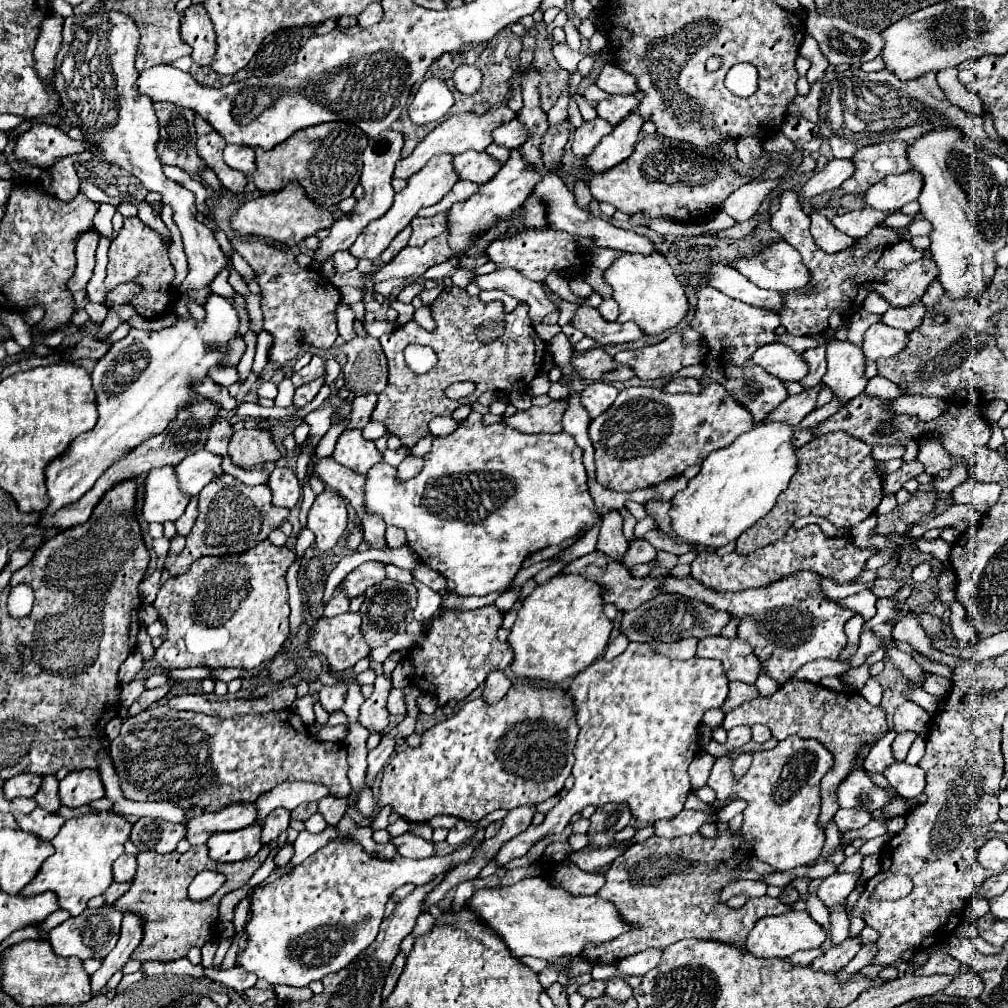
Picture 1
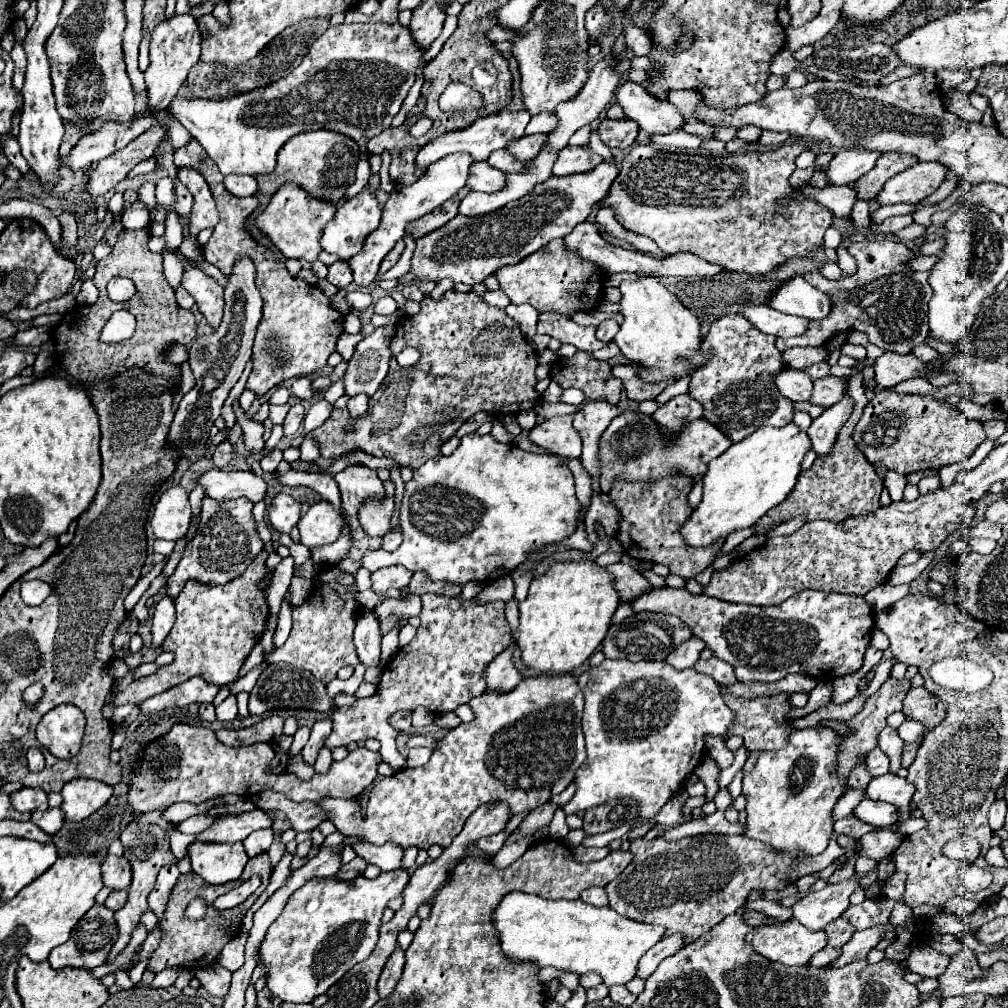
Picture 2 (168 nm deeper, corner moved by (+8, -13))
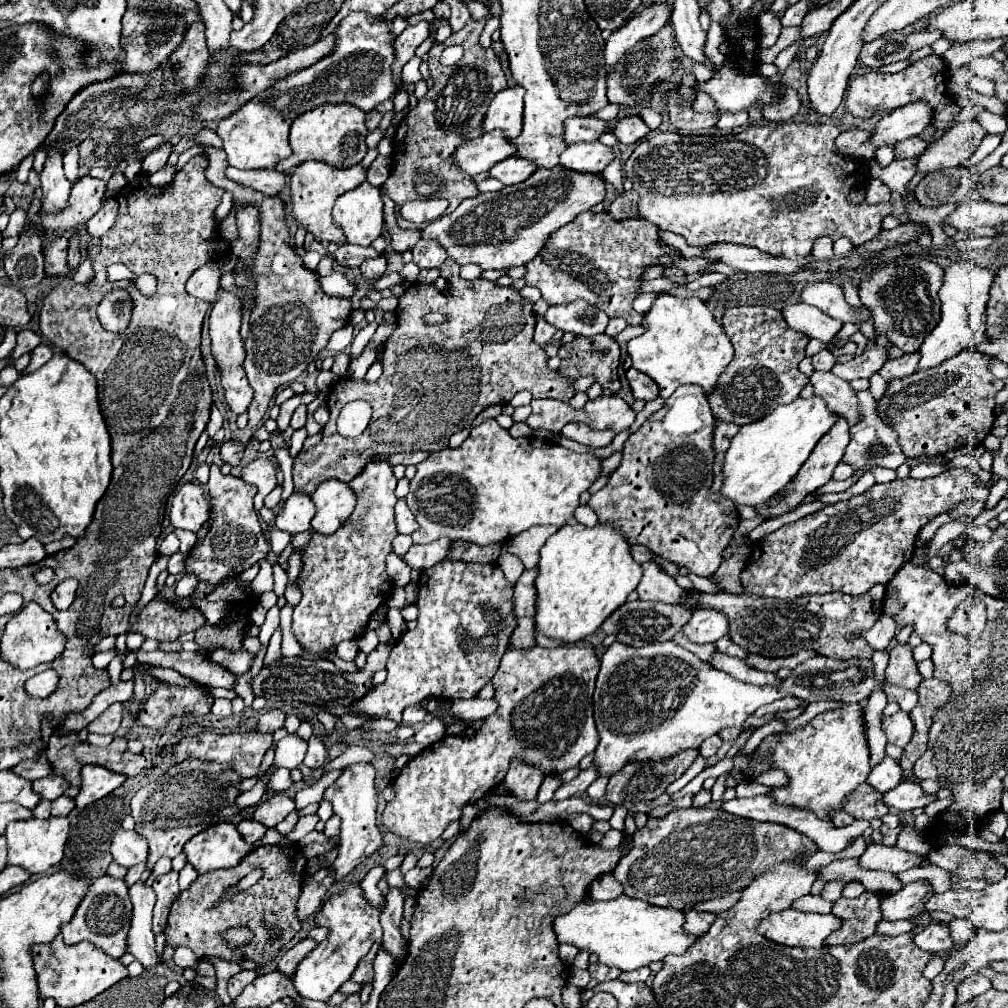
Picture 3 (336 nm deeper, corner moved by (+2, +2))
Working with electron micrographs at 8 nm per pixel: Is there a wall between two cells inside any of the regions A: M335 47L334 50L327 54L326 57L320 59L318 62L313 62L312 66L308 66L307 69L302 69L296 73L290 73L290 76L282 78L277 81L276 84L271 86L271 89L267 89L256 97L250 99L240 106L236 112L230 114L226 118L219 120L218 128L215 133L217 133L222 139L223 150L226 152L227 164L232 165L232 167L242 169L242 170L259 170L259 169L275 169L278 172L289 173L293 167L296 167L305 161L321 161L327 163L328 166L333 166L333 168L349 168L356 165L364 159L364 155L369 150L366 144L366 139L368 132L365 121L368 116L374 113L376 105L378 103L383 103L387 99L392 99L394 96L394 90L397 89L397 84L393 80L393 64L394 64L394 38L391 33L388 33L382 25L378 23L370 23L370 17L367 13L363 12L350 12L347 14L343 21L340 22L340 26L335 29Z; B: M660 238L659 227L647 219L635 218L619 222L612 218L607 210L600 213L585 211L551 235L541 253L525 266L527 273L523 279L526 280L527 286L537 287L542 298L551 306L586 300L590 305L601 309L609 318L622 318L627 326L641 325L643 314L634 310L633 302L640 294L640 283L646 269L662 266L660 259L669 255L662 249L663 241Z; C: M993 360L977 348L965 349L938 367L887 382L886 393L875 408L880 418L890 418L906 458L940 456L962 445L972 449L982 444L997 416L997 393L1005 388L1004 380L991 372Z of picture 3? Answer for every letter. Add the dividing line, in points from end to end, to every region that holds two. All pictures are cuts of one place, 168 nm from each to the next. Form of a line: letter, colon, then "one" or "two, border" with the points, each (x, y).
A: two, border (368, 115), (351, 103), (324, 103), (302, 112), (288, 130), (291, 152), (275, 168)
B: one
C: one

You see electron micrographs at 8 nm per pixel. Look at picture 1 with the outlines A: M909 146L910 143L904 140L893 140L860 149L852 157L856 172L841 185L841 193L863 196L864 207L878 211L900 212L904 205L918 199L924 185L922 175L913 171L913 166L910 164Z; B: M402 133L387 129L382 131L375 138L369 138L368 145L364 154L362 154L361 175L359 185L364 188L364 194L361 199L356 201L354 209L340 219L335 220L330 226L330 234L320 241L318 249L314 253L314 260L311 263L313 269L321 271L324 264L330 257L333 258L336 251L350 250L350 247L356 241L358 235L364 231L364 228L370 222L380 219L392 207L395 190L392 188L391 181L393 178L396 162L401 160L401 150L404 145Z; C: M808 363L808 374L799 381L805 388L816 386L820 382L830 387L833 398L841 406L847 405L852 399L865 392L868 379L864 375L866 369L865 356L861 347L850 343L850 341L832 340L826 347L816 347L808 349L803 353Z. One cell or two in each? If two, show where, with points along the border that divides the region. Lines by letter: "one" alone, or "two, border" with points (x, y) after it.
A: two, border (912, 170), (884, 176), (863, 196)
B: one
C: two, border (825, 347), (826, 369), (821, 377), (822, 381)

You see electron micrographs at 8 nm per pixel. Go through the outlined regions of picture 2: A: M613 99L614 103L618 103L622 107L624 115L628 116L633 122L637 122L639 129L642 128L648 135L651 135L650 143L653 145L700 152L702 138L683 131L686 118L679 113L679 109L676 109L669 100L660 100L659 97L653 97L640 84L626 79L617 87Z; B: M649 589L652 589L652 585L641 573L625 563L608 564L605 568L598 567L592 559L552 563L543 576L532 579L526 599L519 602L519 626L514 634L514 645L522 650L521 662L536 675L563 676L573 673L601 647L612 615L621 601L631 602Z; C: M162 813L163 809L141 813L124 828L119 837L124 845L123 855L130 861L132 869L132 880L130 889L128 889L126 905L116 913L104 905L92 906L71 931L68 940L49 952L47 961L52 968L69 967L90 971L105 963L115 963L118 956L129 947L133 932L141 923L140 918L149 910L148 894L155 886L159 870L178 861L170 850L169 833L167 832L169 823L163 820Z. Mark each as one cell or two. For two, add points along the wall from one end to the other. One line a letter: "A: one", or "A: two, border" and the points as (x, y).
A: two, border (682, 129), (674, 129), (665, 134), (656, 133), (651, 136)
B: two, border (605, 568), (612, 577), (612, 585), (617, 591), (620, 601)
C: two, border (115, 913), (113, 918), (117, 927), (117, 936), (104, 960), (105, 962)

